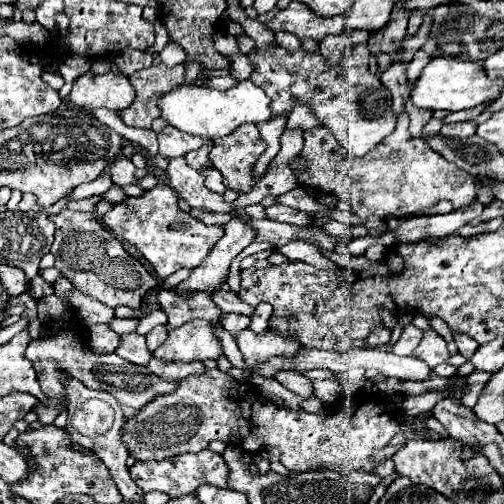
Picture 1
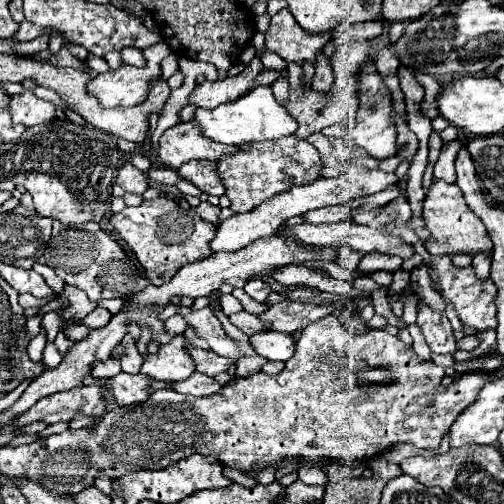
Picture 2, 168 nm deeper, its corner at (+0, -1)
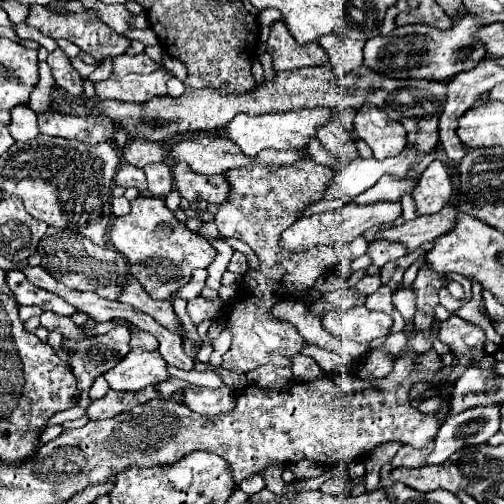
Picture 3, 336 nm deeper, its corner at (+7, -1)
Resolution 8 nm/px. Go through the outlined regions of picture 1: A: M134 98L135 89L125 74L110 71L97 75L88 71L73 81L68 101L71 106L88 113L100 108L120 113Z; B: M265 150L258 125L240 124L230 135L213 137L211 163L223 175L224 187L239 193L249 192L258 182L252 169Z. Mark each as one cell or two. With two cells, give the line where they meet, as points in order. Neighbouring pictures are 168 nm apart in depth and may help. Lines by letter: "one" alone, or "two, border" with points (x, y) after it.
A: one
B: one

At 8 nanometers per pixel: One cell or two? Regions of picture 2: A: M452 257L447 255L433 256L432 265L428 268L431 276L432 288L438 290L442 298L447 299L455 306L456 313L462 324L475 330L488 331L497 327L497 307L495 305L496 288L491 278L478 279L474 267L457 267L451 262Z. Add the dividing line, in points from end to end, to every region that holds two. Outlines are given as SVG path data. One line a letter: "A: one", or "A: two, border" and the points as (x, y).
A: one

